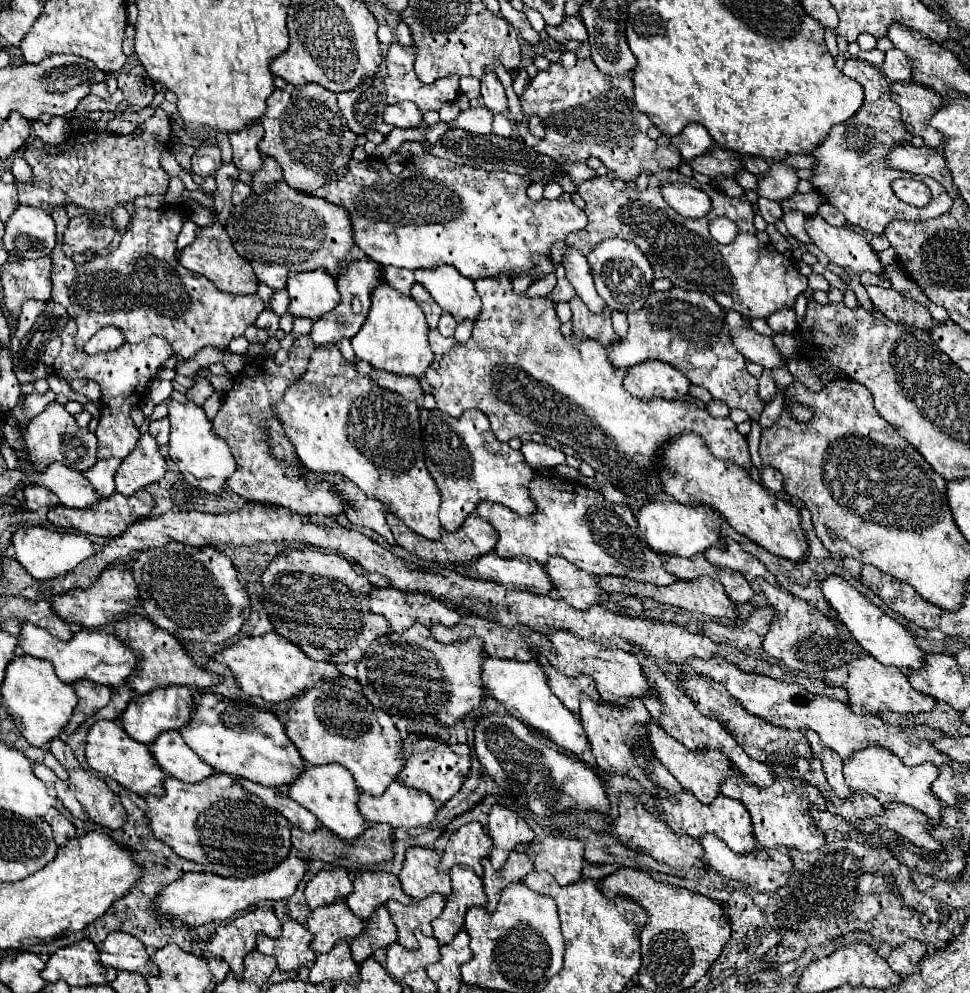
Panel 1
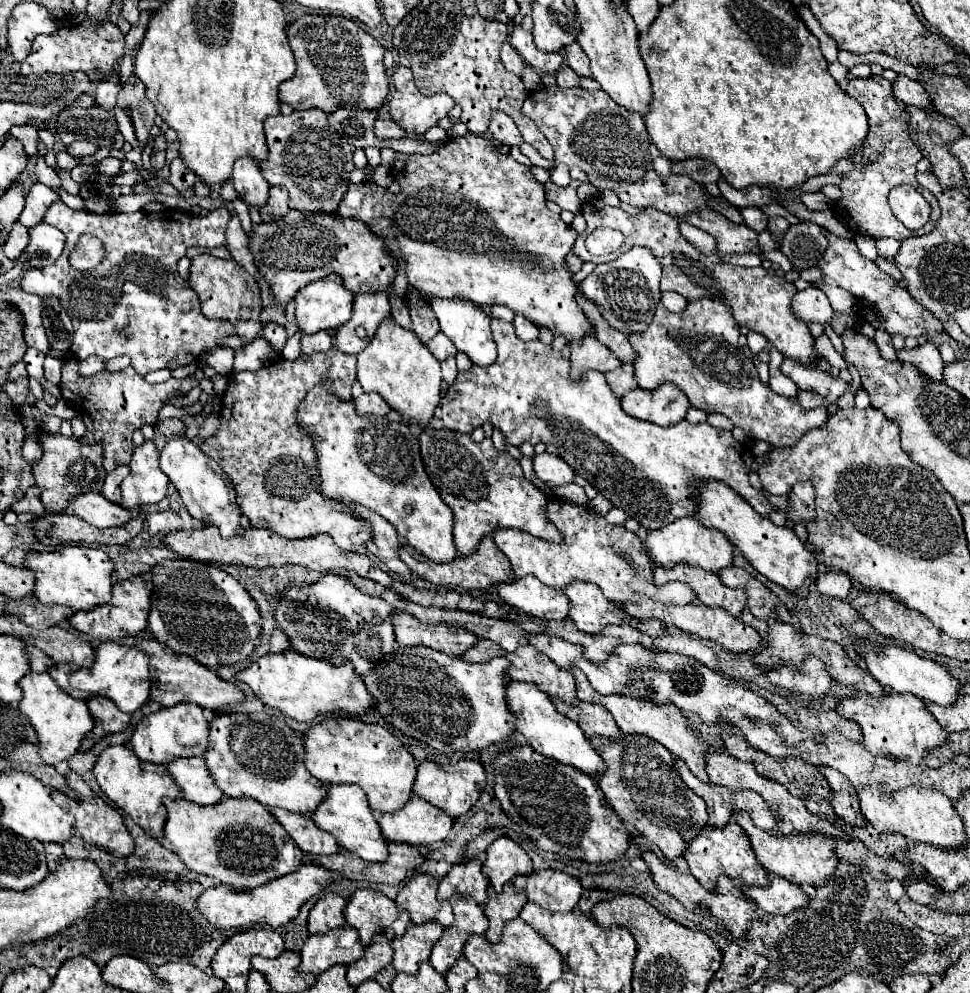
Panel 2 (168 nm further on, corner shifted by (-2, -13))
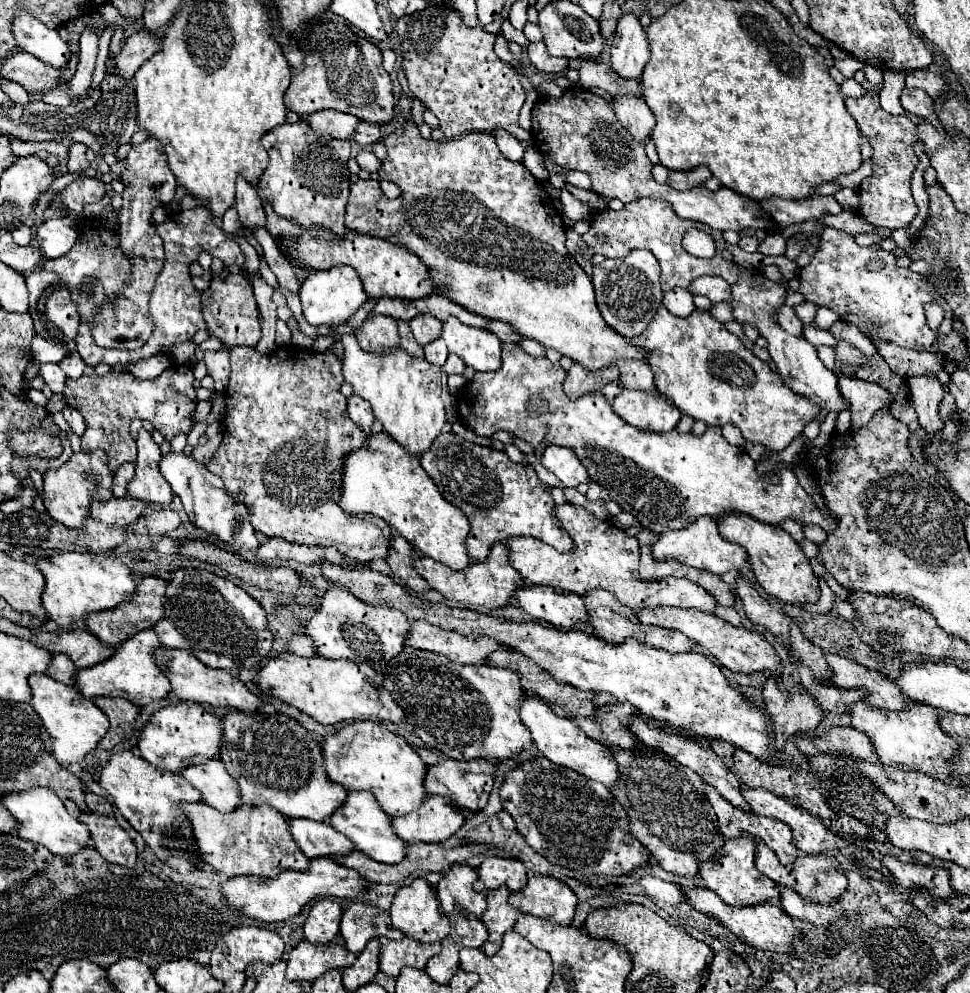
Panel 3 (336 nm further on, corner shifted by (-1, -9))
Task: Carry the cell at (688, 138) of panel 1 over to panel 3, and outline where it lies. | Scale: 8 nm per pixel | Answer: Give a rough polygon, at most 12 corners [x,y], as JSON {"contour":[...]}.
{"contour":[[706,167],[670,171],[670,187],[700,187],[712,173]]}

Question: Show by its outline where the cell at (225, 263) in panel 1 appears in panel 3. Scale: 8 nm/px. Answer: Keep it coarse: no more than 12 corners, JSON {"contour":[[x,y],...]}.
{"contour":[[212,277],[202,293],[208,331],[254,347],[260,315],[248,279]]}

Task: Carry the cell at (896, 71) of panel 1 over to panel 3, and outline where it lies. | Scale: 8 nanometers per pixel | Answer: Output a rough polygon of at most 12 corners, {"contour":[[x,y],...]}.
{"contour":[[904,87],[906,113],[932,123],[944,133],[926,91]]}

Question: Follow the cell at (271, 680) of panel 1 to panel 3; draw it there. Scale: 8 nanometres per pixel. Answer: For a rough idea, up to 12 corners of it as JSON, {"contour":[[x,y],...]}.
{"contour":[[282,653],[264,693],[322,725],[402,709],[384,675],[348,659]]}

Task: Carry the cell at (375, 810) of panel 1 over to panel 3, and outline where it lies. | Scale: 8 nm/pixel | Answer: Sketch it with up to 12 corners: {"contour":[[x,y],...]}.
{"contour":[[428,795],[394,817],[406,843],[442,843],[464,821],[450,797]]}

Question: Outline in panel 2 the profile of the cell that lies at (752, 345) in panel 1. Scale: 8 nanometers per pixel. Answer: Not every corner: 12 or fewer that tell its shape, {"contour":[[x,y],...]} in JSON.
{"contour":[[783,359],[779,369],[799,389],[833,403],[849,383]]}

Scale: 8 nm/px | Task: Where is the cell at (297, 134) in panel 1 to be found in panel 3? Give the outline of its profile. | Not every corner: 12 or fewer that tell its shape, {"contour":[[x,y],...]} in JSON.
{"contour":[[306,121],[260,141],[280,217],[344,237],[350,141]]}

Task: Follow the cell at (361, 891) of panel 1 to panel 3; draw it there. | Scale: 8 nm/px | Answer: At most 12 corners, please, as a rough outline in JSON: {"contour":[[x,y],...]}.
{"contour":[[352,903],[340,935],[352,953],[376,937],[402,939],[378,907]]}

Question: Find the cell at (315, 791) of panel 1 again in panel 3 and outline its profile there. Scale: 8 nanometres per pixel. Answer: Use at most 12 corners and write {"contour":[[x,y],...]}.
{"contour":[[350,791],[328,819],[358,851],[400,863],[406,843],[370,791]]}

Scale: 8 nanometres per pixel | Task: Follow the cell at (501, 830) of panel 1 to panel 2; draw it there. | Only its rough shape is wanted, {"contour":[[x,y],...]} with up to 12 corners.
{"contour":[[507,835],[487,849],[483,875],[495,891],[519,873],[531,857]]}

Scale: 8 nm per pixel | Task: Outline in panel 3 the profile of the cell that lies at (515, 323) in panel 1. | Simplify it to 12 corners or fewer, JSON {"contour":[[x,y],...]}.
{"contour":[[504,343],[460,421],[570,447],[654,533],[734,511],[826,517],[794,471],[758,475],[720,427],[640,431],[562,367]]}

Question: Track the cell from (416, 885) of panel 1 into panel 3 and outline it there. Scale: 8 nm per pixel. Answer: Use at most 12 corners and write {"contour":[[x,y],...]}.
{"contour":[[426,879],[402,887],[392,927],[420,943],[442,941],[450,919]]}

